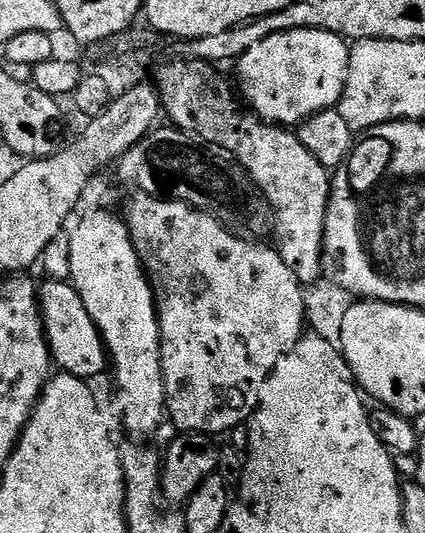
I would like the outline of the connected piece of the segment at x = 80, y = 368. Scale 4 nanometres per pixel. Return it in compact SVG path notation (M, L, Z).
M48 280L41 283L38 288L40 298L40 310L44 321L44 330L48 337L48 347L52 349L52 359L55 367L60 372L68 372L71 376L76 376L79 380L89 382L95 381L95 376L100 376L104 371L109 371L110 357L108 349L104 346L104 338L96 328L96 323L90 318L82 298L76 293L76 289L71 283L60 280Z

